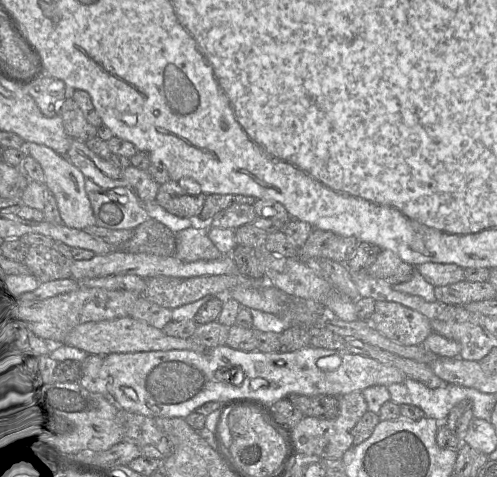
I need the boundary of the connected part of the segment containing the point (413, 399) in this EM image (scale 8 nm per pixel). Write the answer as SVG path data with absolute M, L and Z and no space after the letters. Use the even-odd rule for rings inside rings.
M408 377L403 382L391 384L387 388L392 402L416 406L423 411L425 417L441 423L458 403L463 400L471 402L467 395L477 393L473 388L455 384L431 389Z

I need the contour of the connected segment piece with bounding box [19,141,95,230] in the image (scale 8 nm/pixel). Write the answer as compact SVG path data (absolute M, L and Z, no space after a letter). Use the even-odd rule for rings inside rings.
M24 141L19 150L24 155L33 157L40 164L44 173L45 185L55 198L62 225L79 230L95 225L93 212L84 188L85 177L78 168L65 156L59 155L45 145Z

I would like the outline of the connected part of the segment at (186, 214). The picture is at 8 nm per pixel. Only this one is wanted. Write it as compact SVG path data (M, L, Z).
M169 179L159 186L155 202L167 212L195 222L195 217L202 208L206 196L202 192L196 196L189 195L177 181Z

